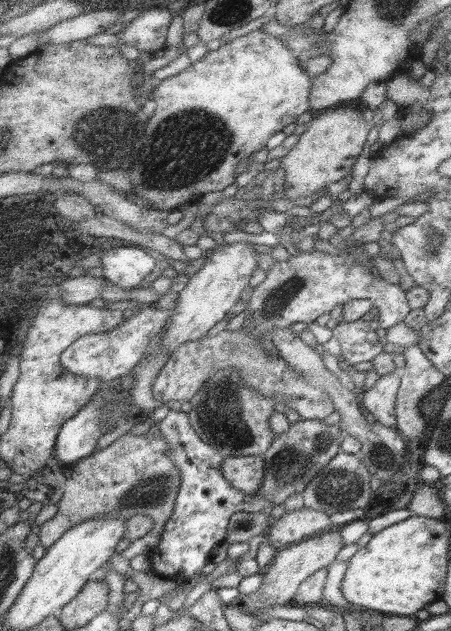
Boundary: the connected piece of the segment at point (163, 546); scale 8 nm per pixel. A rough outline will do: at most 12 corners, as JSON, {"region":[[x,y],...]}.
{"region":[[169,410],[159,433],[181,480],[149,552],[179,585],[200,574],[231,514],[270,514],[221,474],[224,456]]}

